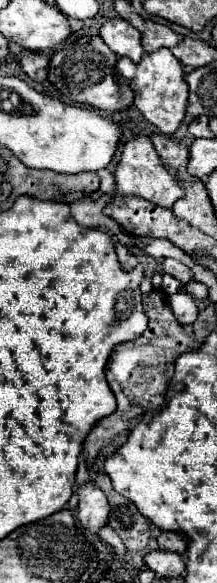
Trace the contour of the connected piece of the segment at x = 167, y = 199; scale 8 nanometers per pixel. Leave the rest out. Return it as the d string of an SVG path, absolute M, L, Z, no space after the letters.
M137 136L123 146L121 160L119 160L119 166L115 170L115 182L117 182L115 192L123 192L123 196L125 194L139 196L143 200L149 200L149 202L153 202L157 206L165 206L165 208L171 208L179 198L185 196L185 190L165 170L165 166L161 164L161 160L153 148L151 138L147 138L147 136Z

